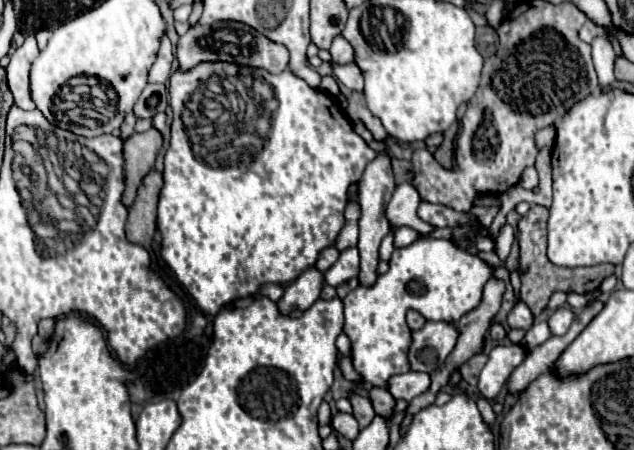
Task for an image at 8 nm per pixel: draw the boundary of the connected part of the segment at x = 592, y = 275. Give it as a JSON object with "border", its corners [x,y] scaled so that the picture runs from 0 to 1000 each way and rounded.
{"border":[[[836,456],[836,469],[817,496],[817,536],[820,536],[820,598],[823,598],[823,638],[820,638],[820,669],[833,678],[842,704],[855,700],[861,687],[861,669],[874,647],[909,647],[927,651],[946,638],[946,629],[968,607],[968,589],[937,589],[937,593],[880,593],[861,571],[861,491],[864,464],[855,456]]]}

